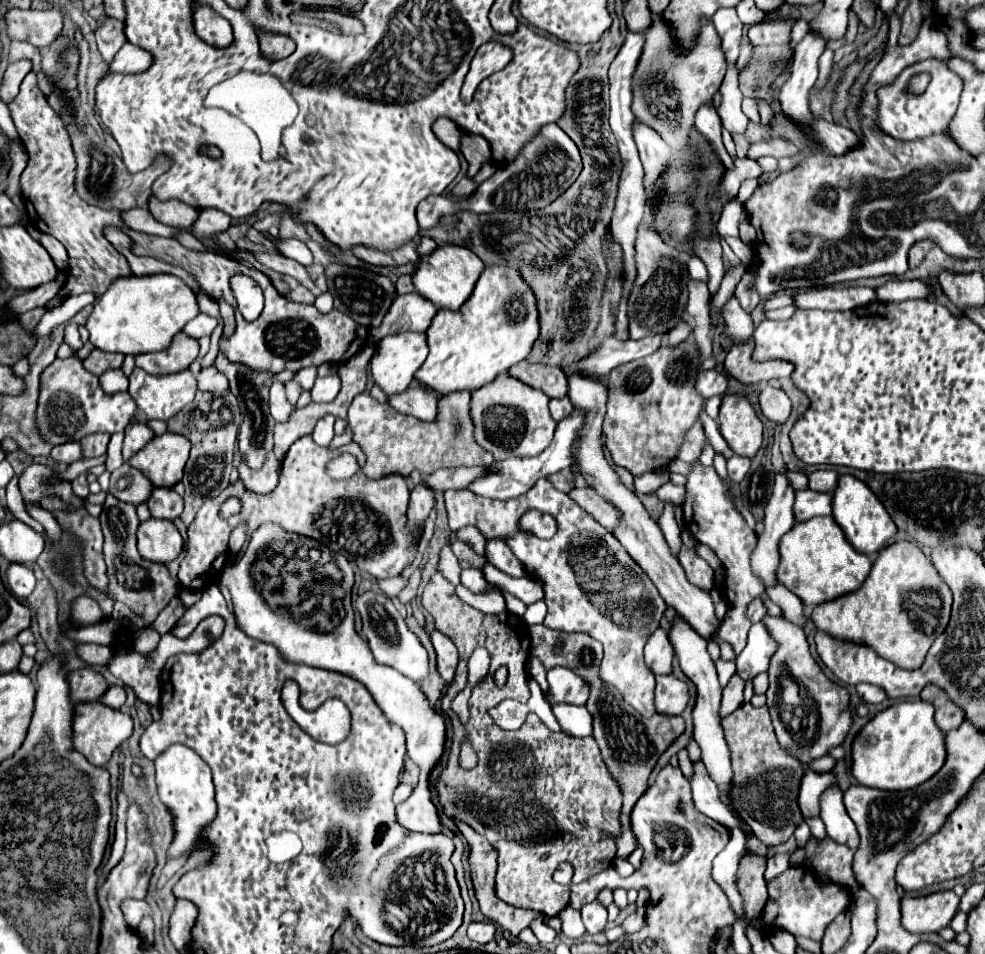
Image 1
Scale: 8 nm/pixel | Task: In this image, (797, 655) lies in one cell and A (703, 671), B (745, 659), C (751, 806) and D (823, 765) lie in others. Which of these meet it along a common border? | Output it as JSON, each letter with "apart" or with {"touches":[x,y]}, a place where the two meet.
{"A":"apart","B":{"touches":[773,639]},"C":{"touches":[779,742]},"D":{"touches":[815,758]}}

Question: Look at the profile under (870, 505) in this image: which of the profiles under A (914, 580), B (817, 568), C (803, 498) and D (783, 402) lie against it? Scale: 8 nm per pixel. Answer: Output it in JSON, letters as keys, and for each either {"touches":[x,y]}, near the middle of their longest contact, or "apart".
{"A":{"touches":[881,548]},"B":{"touches":[848,540]},"C":{"touches":[831,504]},"D":"apart"}

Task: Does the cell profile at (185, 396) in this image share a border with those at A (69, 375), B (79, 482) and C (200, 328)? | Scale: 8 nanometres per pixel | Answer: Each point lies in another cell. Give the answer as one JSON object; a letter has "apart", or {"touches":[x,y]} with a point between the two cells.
{"A":{"touches":[134,401]},"B":"apart","C":"apart"}

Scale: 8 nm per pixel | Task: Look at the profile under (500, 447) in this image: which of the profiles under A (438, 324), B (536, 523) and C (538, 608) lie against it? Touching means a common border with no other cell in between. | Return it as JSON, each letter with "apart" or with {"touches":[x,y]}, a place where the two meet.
{"A":{"touches":[489,382]},"B":"apart","C":"apart"}

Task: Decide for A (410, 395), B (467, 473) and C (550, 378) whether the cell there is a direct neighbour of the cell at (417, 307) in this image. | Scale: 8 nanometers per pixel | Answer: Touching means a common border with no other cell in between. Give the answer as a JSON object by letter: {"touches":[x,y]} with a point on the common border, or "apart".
{"A":"apart","B":"apart","C":"apart"}

